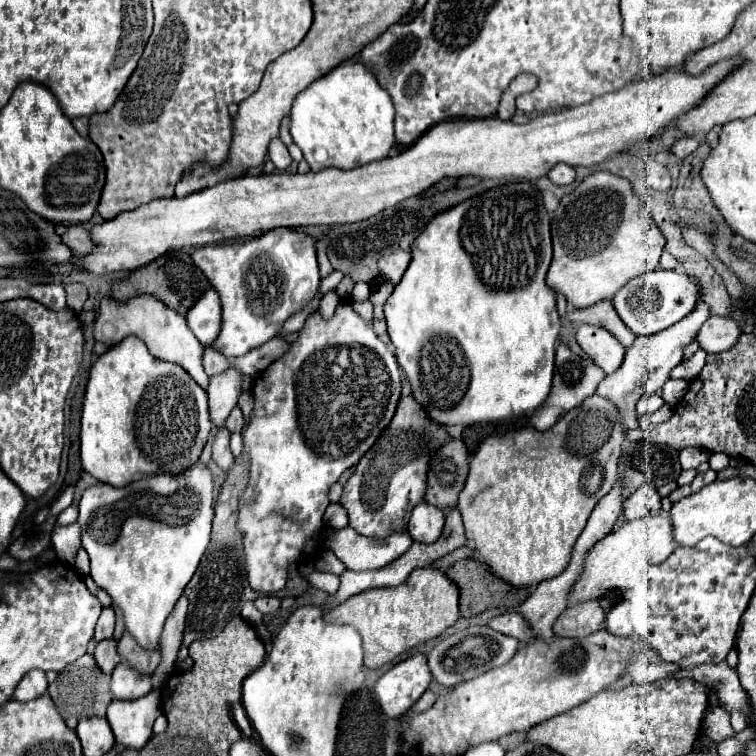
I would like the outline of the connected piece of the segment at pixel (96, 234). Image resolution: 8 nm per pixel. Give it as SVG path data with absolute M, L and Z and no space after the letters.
M738 59L720 61L696 77L688 77L688 73L682 71L664 71L644 81L628 83L620 91L606 93L580 107L540 115L526 125L500 121L498 117L444 121L426 131L424 137L406 151L350 171L324 169L324 173L310 171L306 175L244 175L200 189L182 199L156 199L94 225L90 237L96 241L96 253L88 253L88 257L76 257L76 253L72 253L70 265L94 275L134 271L164 255L168 249L204 247L232 237L254 237L260 231L278 227L364 221L398 205L402 199L422 193L444 177L476 175L480 179L518 177L532 181L544 177L556 163L572 167L596 165L610 155L662 133L676 115L696 107L708 95L708 89L722 81L736 65Z

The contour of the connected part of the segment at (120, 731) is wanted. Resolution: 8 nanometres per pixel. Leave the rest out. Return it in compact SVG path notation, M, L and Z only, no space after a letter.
M150 691L140 697L140 701L112 701L108 705L108 723L116 741L132 749L142 749L146 745L158 715L162 715L158 691Z

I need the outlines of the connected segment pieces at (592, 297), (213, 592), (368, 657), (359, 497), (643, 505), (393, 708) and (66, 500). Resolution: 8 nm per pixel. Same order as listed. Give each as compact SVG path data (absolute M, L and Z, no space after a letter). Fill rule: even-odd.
M610 171L590 173L572 193L564 195L552 217L554 259L546 283L566 295L576 309L612 299L630 279L660 265L664 235L630 181Z
M240 455L236 459L234 469L228 473L216 505L214 505L214 521L212 521L212 533L210 533L210 545L208 553L204 553L204 561L200 561L192 581L186 585L184 595L188 597L190 609L186 619L186 633L184 633L184 645L188 647L196 639L204 637L216 637L222 633L226 623L240 615L246 601L254 601L260 597L258 591L254 591L248 585L248 577L244 573L244 549L242 549L242 533L236 527L238 519L238 501L248 485L248 457ZM192 629L192 633L188 633Z
M414 569L402 585L368 589L368 593L350 597L344 605L330 609L324 619L328 623L354 625L362 635L364 665L378 669L414 645L430 641L452 627L458 619L458 589L440 569Z
M412 393L402 395L388 429L384 429L384 433L376 441L376 445L372 445L372 449L368 449L368 453L364 453L362 461L358 461L352 467L352 475L344 483L340 505L348 513L348 525L352 529L356 529L360 535L374 537L374 539L384 539L392 533L404 533L408 527L408 519L410 519L412 509L418 503L422 503L424 495L426 495L430 449L434 449L434 453L436 453L436 449L444 447L448 441L450 441L448 427L436 425L436 421L432 421L428 417L428 413L424 413L424 409L418 405L418 401L412 397Z
M644 483L634 495L630 495L622 505L622 515L626 517L626 521L660 515L660 495L654 485Z
M416 653L378 679L376 699L388 717L398 719L408 713L418 697L428 689L430 681L432 673L428 669L428 659L426 655Z
M67 486L61 495L56 499L50 509L50 518L54 518L54 526L56 524L57 516L67 507L69 507L74 499L74 486Z

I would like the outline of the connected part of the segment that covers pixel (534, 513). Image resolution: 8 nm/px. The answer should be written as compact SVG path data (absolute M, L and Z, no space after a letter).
M594 393L548 431L522 427L506 435L490 435L484 439L470 461L470 473L458 499L458 511L462 513L466 529L510 529L510 555L476 553L476 557L486 561L498 577L514 587L538 585L562 573L592 509L618 481L618 457L624 435L626 431L616 405Z

